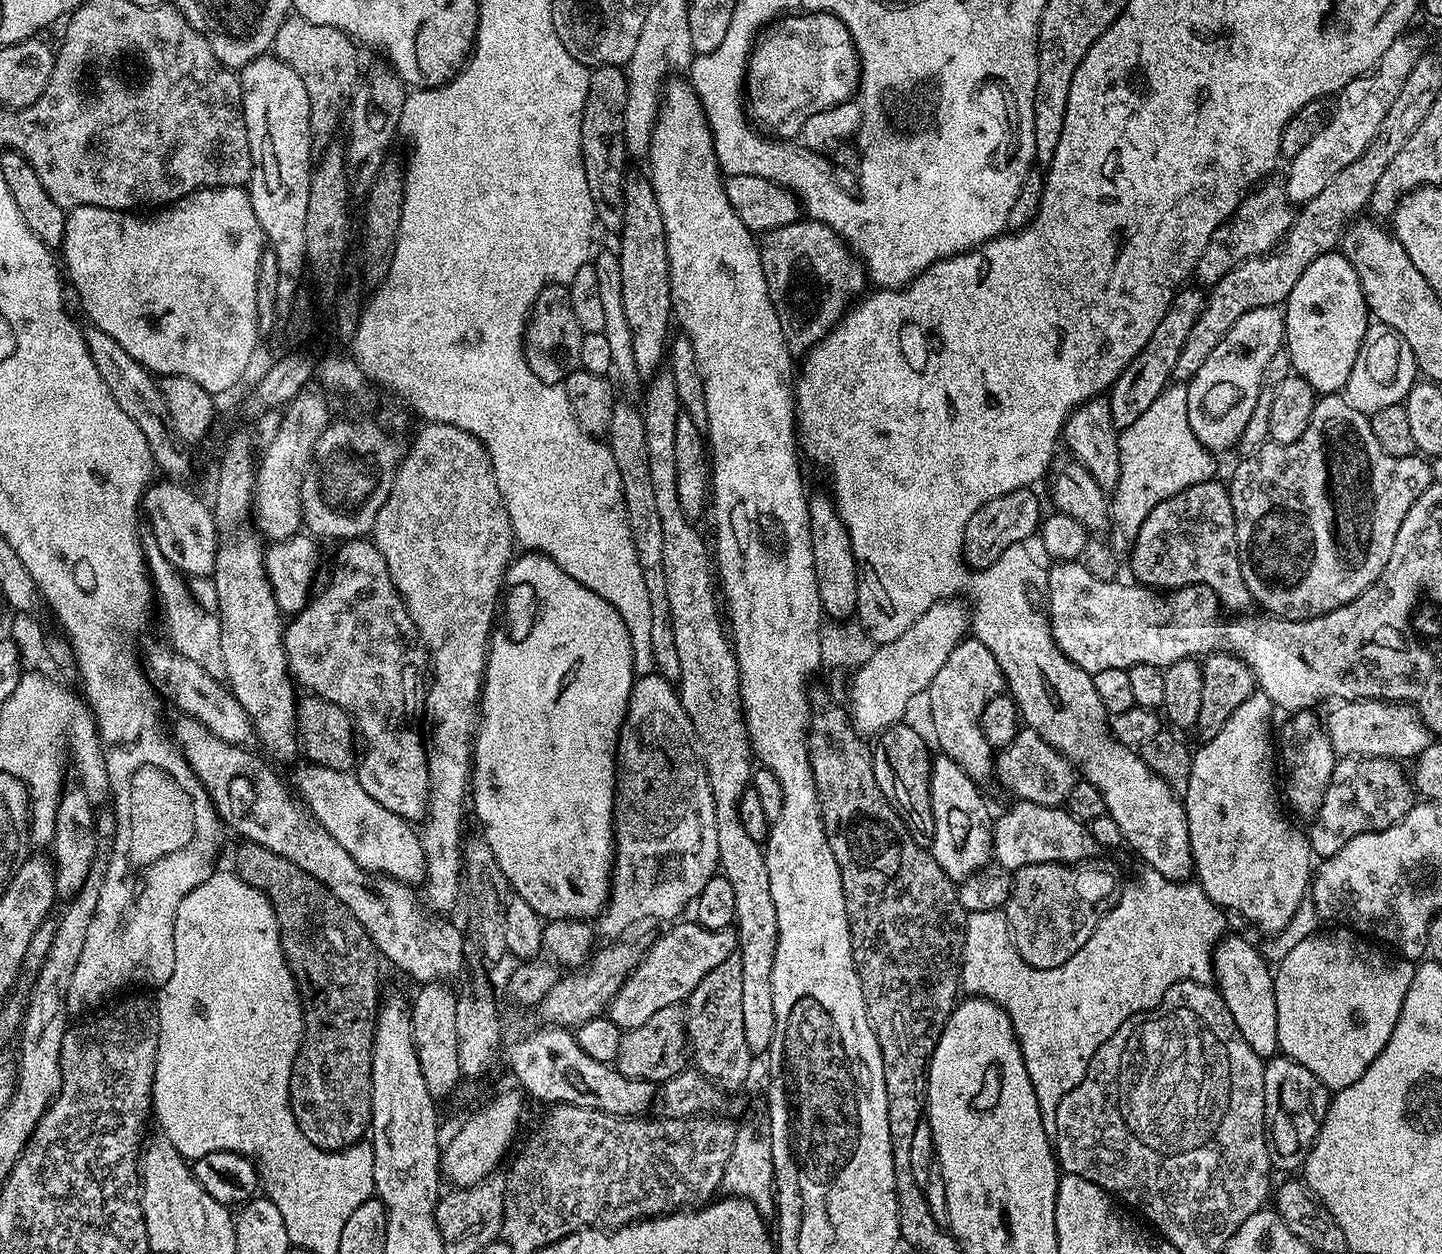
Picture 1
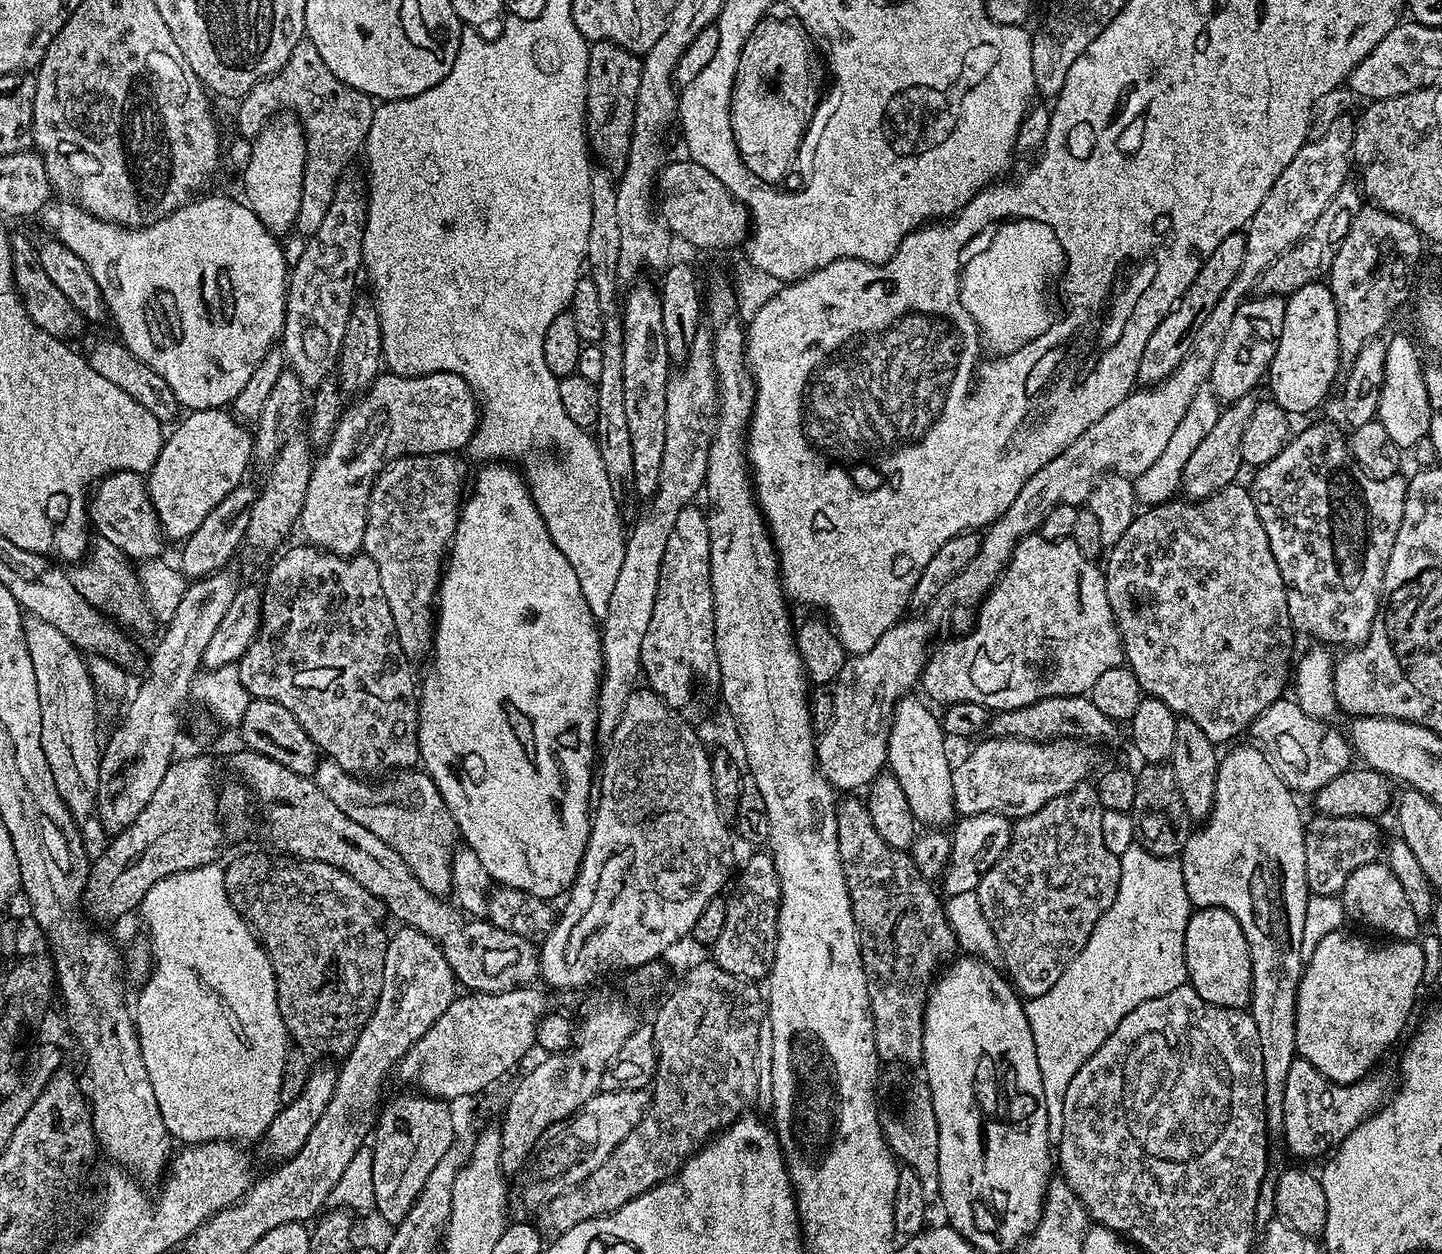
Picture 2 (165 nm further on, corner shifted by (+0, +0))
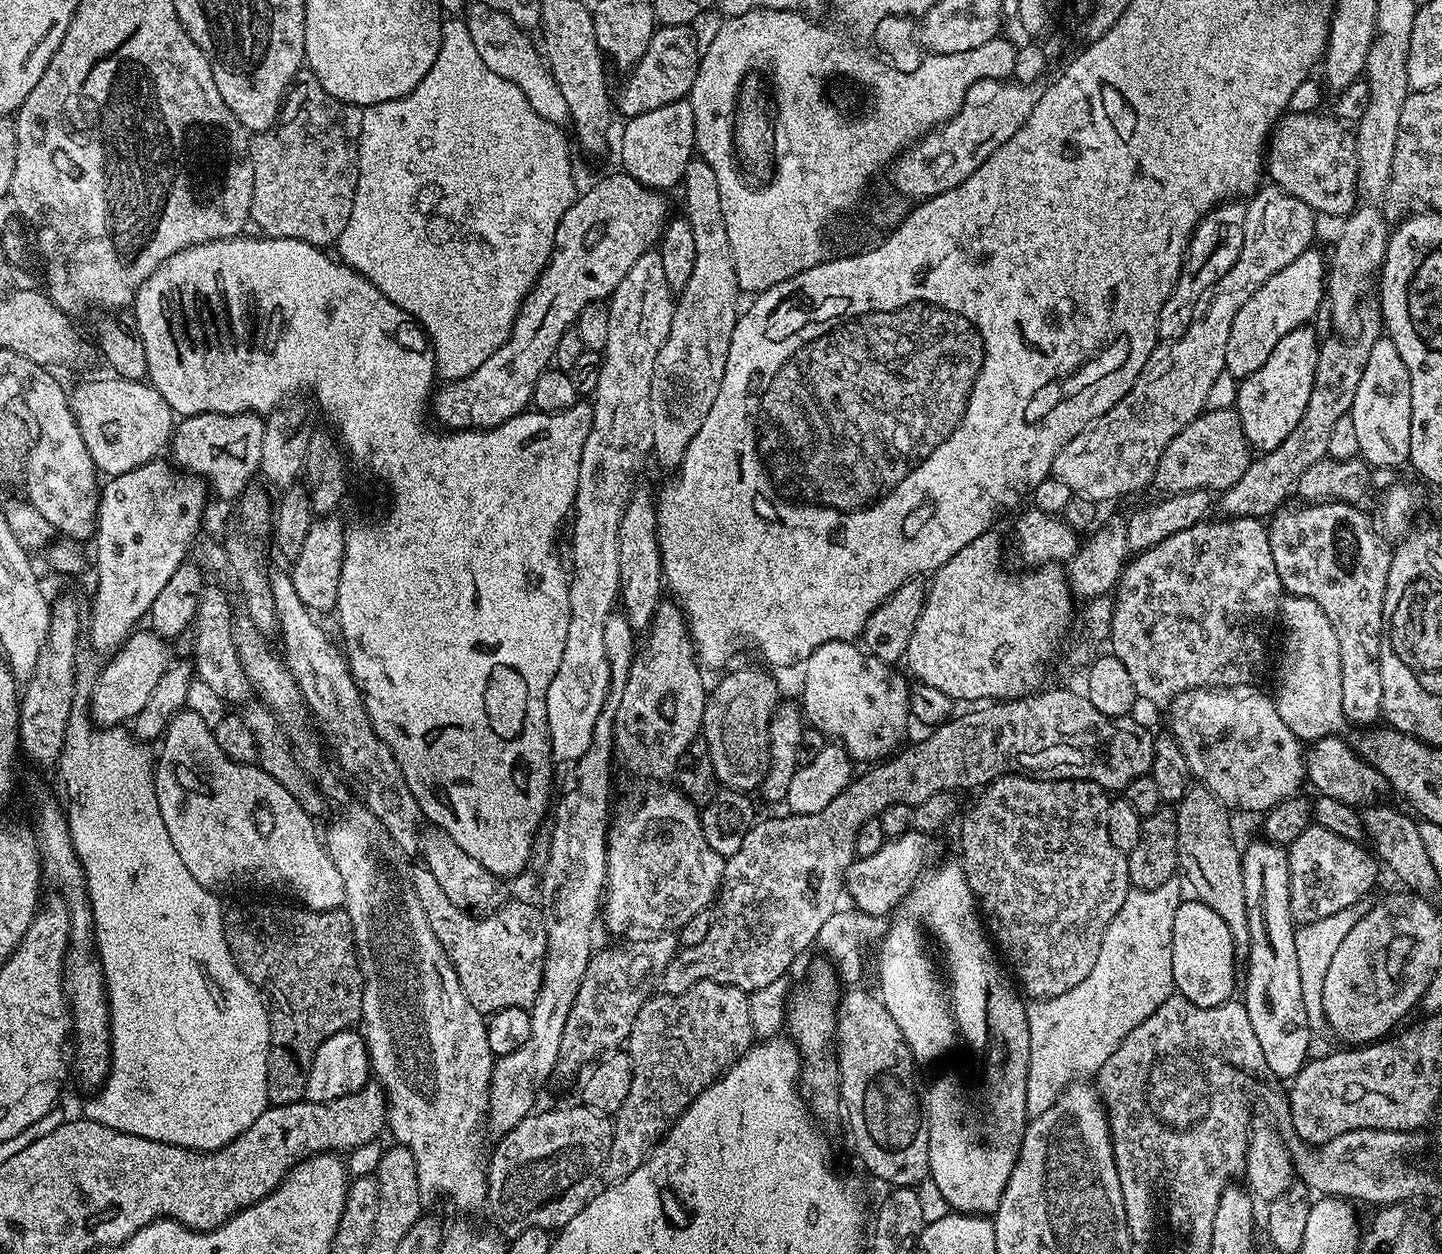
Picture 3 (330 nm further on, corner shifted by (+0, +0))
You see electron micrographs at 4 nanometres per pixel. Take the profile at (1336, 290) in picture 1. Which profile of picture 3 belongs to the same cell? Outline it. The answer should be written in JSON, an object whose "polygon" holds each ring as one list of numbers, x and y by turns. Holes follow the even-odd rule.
{"polygon":[[1312,326,1290,330,1290,334,1286,334,1286,338,1282,338,1278,346,1274,346,1274,350,1270,350,1266,362,1262,362,1262,366,1258,366,1254,374,1243,377,1237,383,1234,407,1242,422,1242,430,1248,439,1249,448,1260,454,1274,450,1282,446,1282,442,1286,442,1287,436,1290,435,1290,430,1298,426,1302,414,1306,414,1306,402,1310,402,1310,390,1314,390,1314,370,1318,366,1320,346,1321,341,1316,340,1316,332]]}

